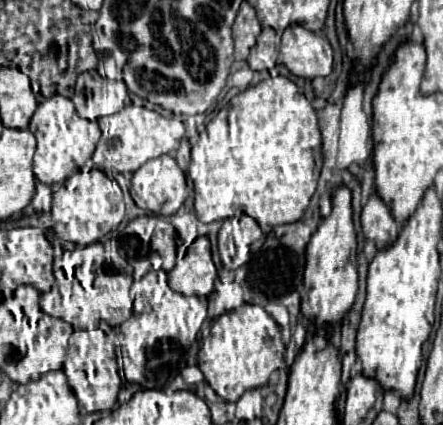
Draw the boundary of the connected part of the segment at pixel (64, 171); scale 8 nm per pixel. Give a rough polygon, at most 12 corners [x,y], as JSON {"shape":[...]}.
{"shape":[[66,96],[38,104],[35,178],[64,182],[90,160],[98,122]]}

